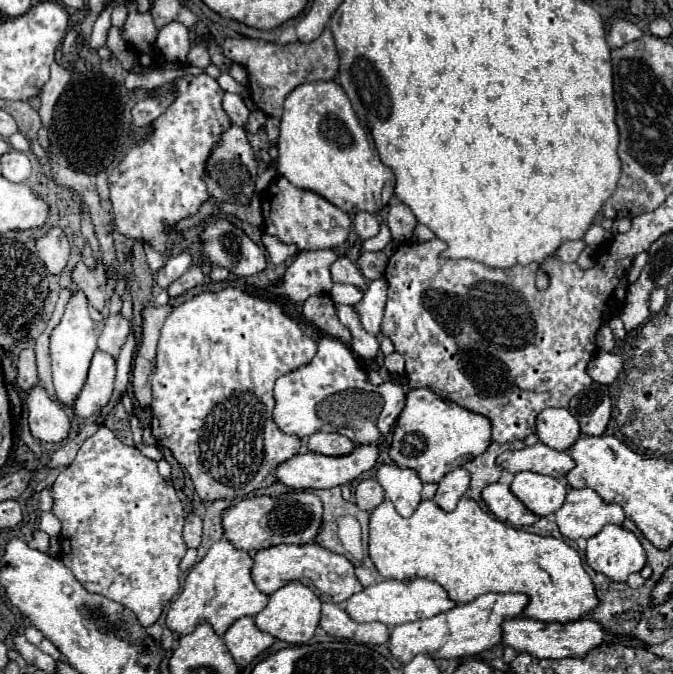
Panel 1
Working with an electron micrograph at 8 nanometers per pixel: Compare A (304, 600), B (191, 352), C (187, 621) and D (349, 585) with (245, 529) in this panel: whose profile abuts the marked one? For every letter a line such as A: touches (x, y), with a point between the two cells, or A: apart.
A: apart
B: touches (241, 498)
C: touches (236, 546)
D: touches (282, 544)

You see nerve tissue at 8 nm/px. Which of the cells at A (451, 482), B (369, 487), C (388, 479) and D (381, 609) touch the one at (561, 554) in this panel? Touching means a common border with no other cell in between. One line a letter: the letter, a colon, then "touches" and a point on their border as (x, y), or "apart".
A: touches (447, 510)
B: touches (378, 504)
C: touches (399, 512)
D: touches (429, 580)

